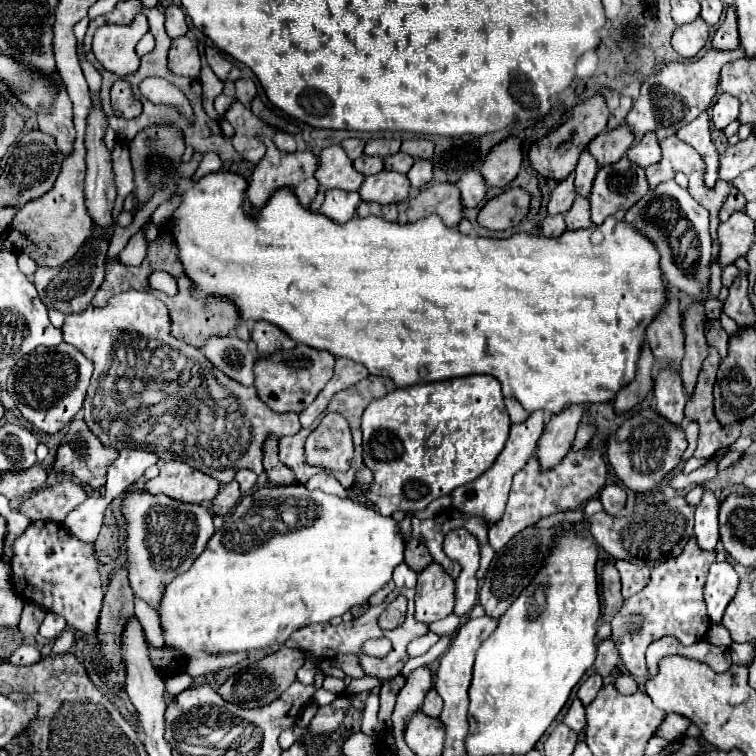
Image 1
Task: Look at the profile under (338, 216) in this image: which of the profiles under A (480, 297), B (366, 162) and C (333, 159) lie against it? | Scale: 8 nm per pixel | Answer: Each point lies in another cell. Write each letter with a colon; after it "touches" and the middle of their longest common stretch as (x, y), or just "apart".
A: touches (336, 221)
B: apart
C: touches (342, 189)

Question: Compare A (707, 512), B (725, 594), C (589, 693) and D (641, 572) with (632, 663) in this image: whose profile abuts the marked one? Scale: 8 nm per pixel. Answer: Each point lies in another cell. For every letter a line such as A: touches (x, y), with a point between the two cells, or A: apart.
A: touches (700, 547)
B: touches (704, 595)
C: apart
D: touches (643, 588)

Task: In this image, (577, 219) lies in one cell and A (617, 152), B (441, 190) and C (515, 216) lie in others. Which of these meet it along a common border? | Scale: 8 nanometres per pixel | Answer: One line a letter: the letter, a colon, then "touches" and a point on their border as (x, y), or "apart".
A: apart
B: apart
C: apart

